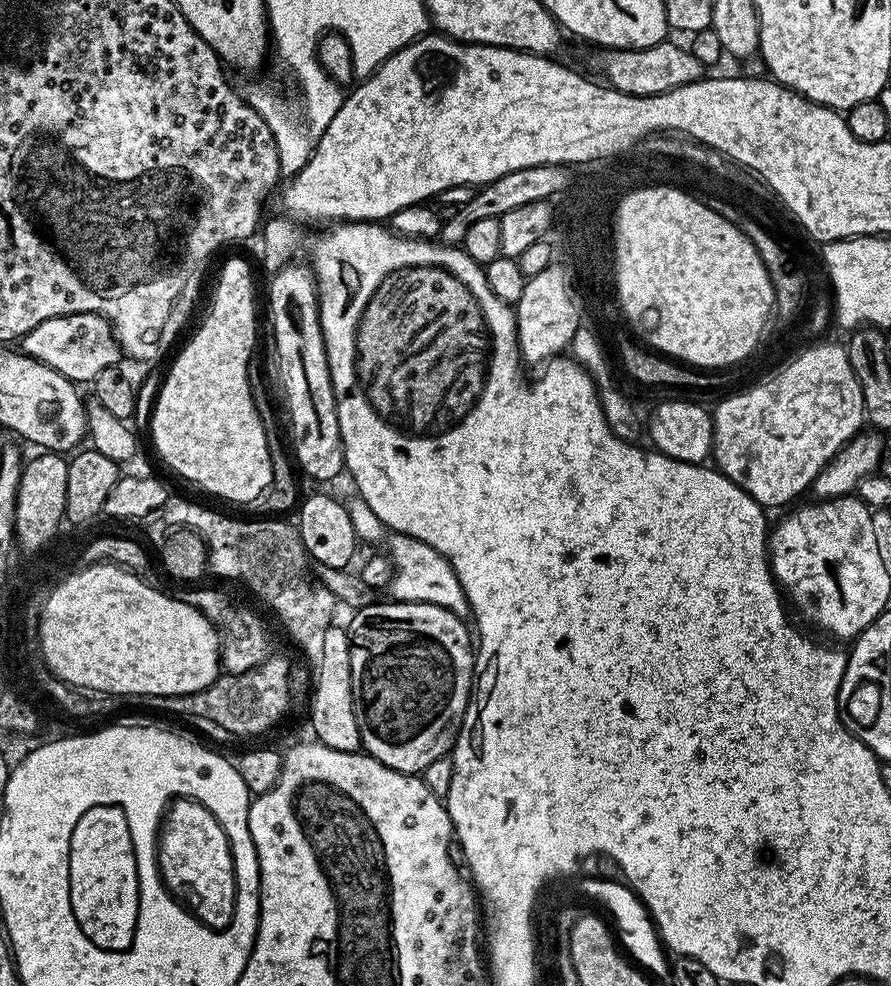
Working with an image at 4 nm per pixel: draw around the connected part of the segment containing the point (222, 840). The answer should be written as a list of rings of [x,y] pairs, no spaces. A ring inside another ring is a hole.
[[[178,798],[169,805],[158,834],[157,864],[164,887],[182,901],[197,920],[216,931],[223,931],[232,924],[236,909],[236,879],[229,840],[221,823],[196,800]]]

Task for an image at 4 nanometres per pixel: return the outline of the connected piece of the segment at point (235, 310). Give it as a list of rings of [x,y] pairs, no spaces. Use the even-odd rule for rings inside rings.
[[[232,256],[220,268],[220,277],[216,280],[216,289],[212,292],[212,305],[200,324],[200,329],[188,340],[188,345],[175,353],[176,361],[160,388],[160,397],[156,400],[156,409],[152,412],[152,440],[156,443],[156,452],[181,476],[200,488],[205,488],[212,496],[221,496],[224,500],[233,500],[236,504],[251,505],[270,486],[272,481],[272,463],[270,450],[266,446],[266,430],[262,426],[262,418],[256,409],[256,400],[252,396],[253,381],[248,380],[248,363],[252,360],[252,351],[256,348],[256,288],[252,285],[252,268],[240,256]]]

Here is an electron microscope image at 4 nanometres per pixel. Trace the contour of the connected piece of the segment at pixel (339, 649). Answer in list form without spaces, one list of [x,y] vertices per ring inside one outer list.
[[[329,626],[322,634],[316,660],[316,685],[312,688],[312,728],[316,731],[315,739],[319,743],[330,746],[330,750],[342,750],[343,752],[361,751],[360,731],[358,730],[358,718],[354,714],[354,702],[352,701],[352,671],[350,670],[350,646],[348,634],[343,627]]]

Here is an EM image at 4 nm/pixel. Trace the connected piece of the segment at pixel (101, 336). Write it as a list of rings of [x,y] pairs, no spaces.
[[[97,312],[46,318],[46,322],[34,326],[34,330],[24,335],[22,351],[30,358],[58,370],[58,374],[73,382],[95,381],[96,376],[106,370],[106,366],[114,366],[122,359],[120,344],[112,332],[111,324]]]

